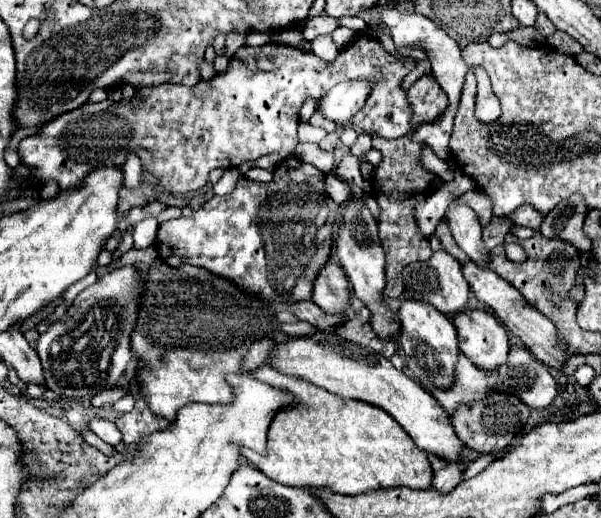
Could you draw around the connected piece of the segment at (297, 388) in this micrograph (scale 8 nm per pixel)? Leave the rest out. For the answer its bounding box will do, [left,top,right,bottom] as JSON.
[242,364,432,494]

